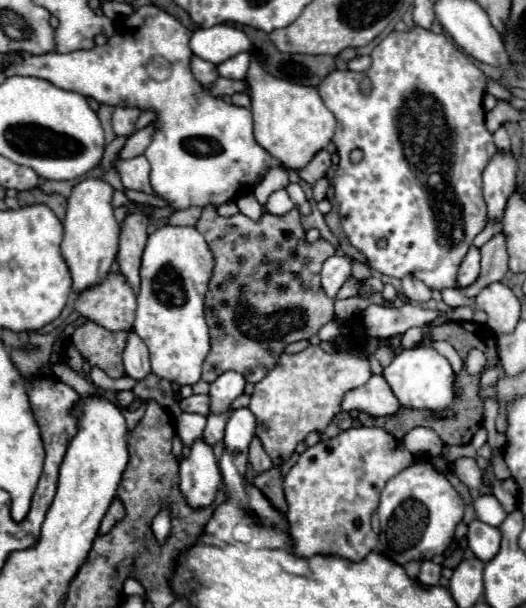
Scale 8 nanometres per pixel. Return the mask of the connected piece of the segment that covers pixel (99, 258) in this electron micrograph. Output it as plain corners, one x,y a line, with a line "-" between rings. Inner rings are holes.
86,178
76,184
68,196
68,210
64,218
62,256
72,272
74,292
82,292
92,284
98,284
110,270
118,252
120,226
114,218
112,206
114,188
100,178

